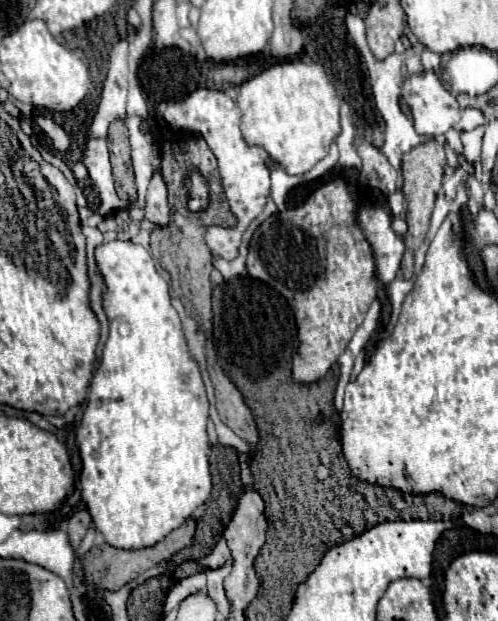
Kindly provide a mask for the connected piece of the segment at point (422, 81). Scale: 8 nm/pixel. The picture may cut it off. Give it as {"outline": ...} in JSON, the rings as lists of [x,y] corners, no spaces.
{"outline":[[[434,72],[408,76],[402,86],[402,98],[410,104],[416,132],[422,136],[446,134],[460,120],[456,98],[442,86]]]}

